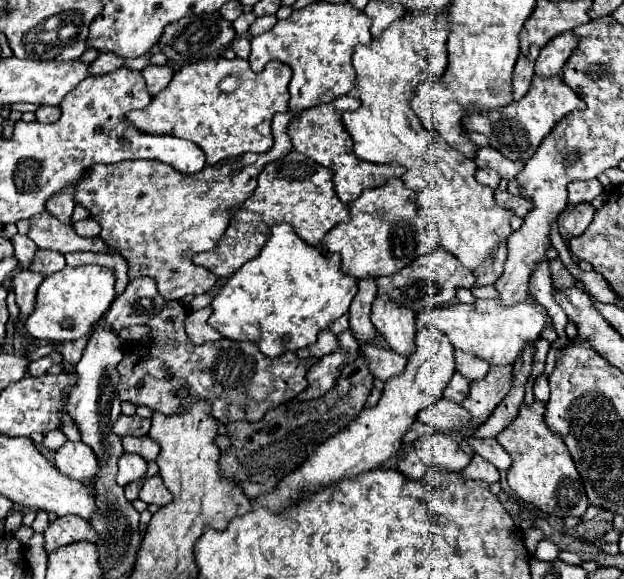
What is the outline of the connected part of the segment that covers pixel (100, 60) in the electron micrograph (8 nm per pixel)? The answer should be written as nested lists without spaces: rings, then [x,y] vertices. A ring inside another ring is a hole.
[[[100,53],[96,57],[96,61],[90,63],[90,69],[88,71],[90,71],[90,75],[98,77],[98,75],[106,75],[106,73],[122,67],[122,63],[124,63],[124,59],[122,57],[116,57],[114,53],[110,53],[110,55],[108,53]]]

